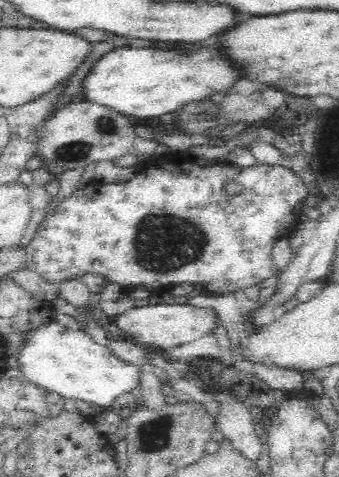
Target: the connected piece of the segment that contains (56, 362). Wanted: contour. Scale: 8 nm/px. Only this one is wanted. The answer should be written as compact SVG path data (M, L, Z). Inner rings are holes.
M55 319L47 320L46 323L39 324L38 327L27 328L20 335L16 360L18 360L18 370L38 387L58 393L64 399L80 399L80 401L94 403L100 407L108 407L119 395L131 393L137 389L140 377L140 368L122 361L106 345L99 345L85 329L68 328Z

